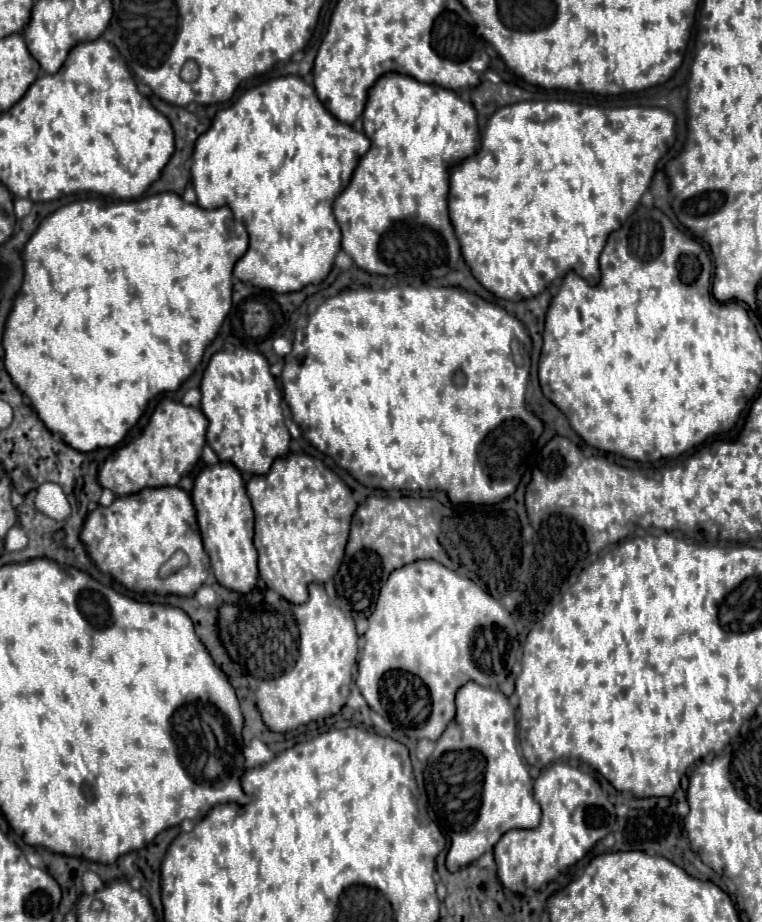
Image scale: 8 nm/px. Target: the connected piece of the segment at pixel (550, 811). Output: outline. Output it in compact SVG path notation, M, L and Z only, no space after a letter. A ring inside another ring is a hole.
M556 762L548 766L534 782L534 798L542 808L540 826L534 830L510 830L494 846L500 884L514 894L540 890L544 884L556 880L562 870L572 868L604 840L616 824L614 806L598 780L568 764Z

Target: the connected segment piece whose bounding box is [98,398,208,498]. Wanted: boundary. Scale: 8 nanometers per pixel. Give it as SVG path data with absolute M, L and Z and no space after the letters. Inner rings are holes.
M168 398L162 400L150 416L142 436L122 446L102 464L98 474L100 486L112 490L120 498L138 494L144 488L178 486L178 482L194 470L202 456L202 448L206 444L206 428L208 420L200 408L184 406Z

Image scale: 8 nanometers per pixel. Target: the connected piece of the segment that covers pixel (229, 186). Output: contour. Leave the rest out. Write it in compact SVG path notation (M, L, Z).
M280 76L280 78L272 78L262 82L256 88L246 90L230 108L224 108L216 114L216 118L212 120L212 126L208 132L204 132L194 146L194 156L192 156L192 184L198 196L198 204L200 208L220 208L220 206L228 206L236 220L240 220L250 236L250 248L248 252L236 262L234 268L234 278L240 282L250 282L252 286L258 286L262 290L272 290L278 294L288 294L288 292L300 292L304 286L308 284L320 284L326 280L326 276L330 274L332 266L334 266L334 258L340 252L340 226L336 224L336 216L332 216L332 204L336 200L336 196L340 196L340 192L348 186L348 180L352 180L352 168L356 168L356 156L362 156L364 152L368 152L368 138L354 130L352 126L336 120L318 100L316 90L312 86L308 86L300 76Z

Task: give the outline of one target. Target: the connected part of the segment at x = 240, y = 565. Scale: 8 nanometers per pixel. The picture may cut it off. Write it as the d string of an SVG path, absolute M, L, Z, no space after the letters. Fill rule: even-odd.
M220 462L206 466L194 480L192 500L198 510L198 526L204 548L210 556L216 580L238 594L248 594L258 588L258 556L252 544L254 512L246 494L246 484L236 466Z

